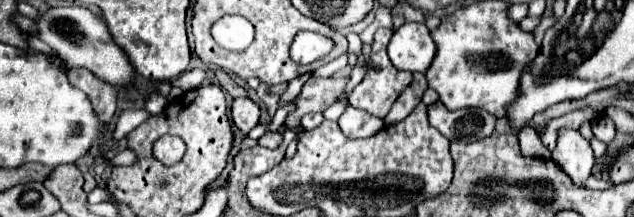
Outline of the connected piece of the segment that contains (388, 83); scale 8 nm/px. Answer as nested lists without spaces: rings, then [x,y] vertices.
[[[379,28],[375,32],[375,40],[371,44],[373,52],[371,52],[371,68],[367,70],[367,76],[361,80],[359,86],[353,88],[353,92],[349,94],[349,104],[351,106],[357,106],[357,108],[363,108],[379,118],[385,118],[387,112],[391,110],[393,102],[399,98],[399,94],[411,84],[411,72],[399,72],[395,70],[395,66],[391,64],[389,56],[387,56],[387,44],[393,36],[393,30],[387,30],[387,28]]]

